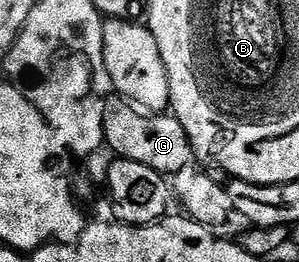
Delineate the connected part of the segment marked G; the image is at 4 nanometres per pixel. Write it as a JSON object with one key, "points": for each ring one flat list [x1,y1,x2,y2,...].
{"points":[[119,92,109,94,106,100,106,112,104,113,104,141,107,149,113,150,113,155,129,158,138,164,146,164,146,168,154,168,159,174,175,176,184,169,191,167,194,162,194,153,191,142,188,139,186,128,171,112,157,112,142,104,132,102]]}

